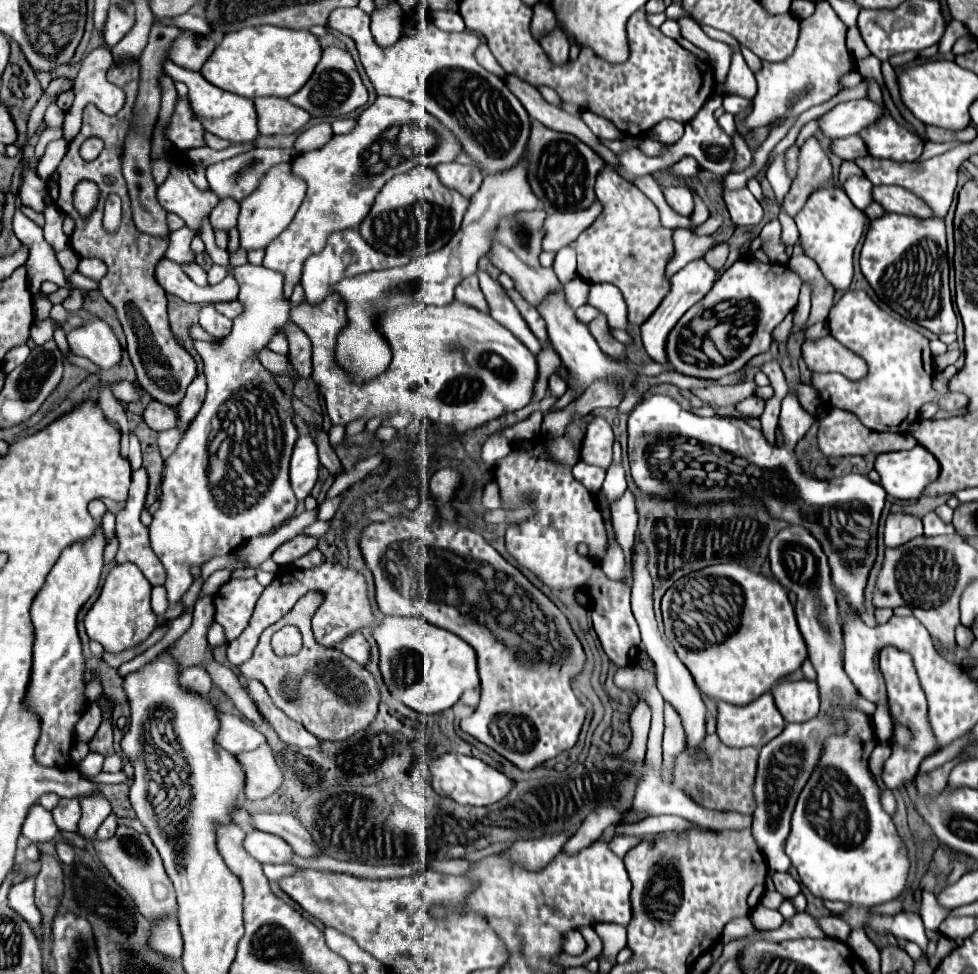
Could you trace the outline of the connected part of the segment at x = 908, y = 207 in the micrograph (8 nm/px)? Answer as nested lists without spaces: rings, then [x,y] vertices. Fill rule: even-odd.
[[[874,186],[872,196],[876,202],[884,206],[886,212],[896,212],[896,214],[908,214],[916,218],[932,218],[932,208],[920,200],[914,192],[908,192],[906,188],[900,186]]]

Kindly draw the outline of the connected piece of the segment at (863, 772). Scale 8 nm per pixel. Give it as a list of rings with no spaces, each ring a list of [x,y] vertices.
[[[840,706],[840,712],[842,712],[840,718],[846,722],[846,730],[840,734],[832,734],[822,742],[822,754],[818,758],[818,764],[810,780],[806,782],[804,790],[800,792],[796,810],[792,814],[792,830],[786,840],[786,854],[792,860],[792,866],[798,870],[802,884],[814,896],[850,904],[850,910],[842,912],[840,916],[852,928],[868,924],[878,932],[886,930],[886,932],[892,932],[896,938],[916,942],[926,952],[929,939],[926,938],[922,918],[918,914],[898,912],[894,916],[878,916],[868,910],[874,904],[884,904],[896,898],[904,890],[910,862],[908,862],[906,848],[892,824],[892,818],[884,814],[884,808],[880,804],[880,788],[868,768],[868,758],[876,746],[872,718],[856,706]]]

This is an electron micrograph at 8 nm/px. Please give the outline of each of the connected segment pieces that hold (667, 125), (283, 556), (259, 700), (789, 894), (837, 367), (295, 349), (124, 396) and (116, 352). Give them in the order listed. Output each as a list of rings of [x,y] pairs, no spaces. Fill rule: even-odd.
[[[662,120],[660,124],[656,124],[652,130],[650,130],[650,138],[652,140],[658,140],[658,142],[664,142],[664,144],[674,144],[676,140],[680,140],[680,136],[684,134],[684,126],[680,122],[674,122],[674,120]]]
[[[300,534],[288,542],[284,542],[280,548],[274,550],[272,554],[272,560],[280,566],[288,566],[292,564],[294,560],[302,558],[304,554],[308,554],[310,550],[314,550],[318,544],[318,540],[314,536],[306,536],[306,534]]]
[[[258,680],[248,682],[248,692],[254,698],[260,714],[278,732],[278,736],[284,740],[284,744],[296,746],[296,748],[318,748],[320,746],[320,740],[314,734],[310,734],[298,722],[290,720],[280,708],[276,708],[276,704],[272,704],[272,698],[268,696],[266,688]]]
[[[772,872],[770,878],[772,878],[776,890],[778,890],[780,894],[784,894],[788,900],[794,898],[794,896],[800,892],[800,884],[798,884],[788,872]]]
[[[834,336],[804,342],[802,356],[812,372],[840,372],[850,380],[866,376],[866,362],[842,346]]]
[[[292,321],[288,322],[279,332],[284,332],[288,336],[288,358],[298,368],[300,376],[308,378],[310,370],[312,370],[312,344],[310,344],[310,338]]]
[[[124,380],[124,382],[120,382],[120,384],[114,384],[114,386],[112,386],[112,392],[114,392],[116,400],[126,402],[126,404],[140,398],[140,390],[138,390],[136,382],[128,382],[128,380]]]
[[[104,320],[86,322],[66,334],[70,350],[92,360],[100,370],[110,370],[122,360],[122,346],[114,330]]]

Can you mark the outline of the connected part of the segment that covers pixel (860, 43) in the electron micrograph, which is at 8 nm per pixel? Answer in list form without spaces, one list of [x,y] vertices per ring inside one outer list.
[[[848,28],[846,44],[848,44],[848,48],[850,48],[850,52],[854,54],[854,58],[856,58],[856,60],[870,56],[870,50],[866,48],[866,44],[864,44],[864,40],[862,40],[862,36],[860,36],[858,28]]]

